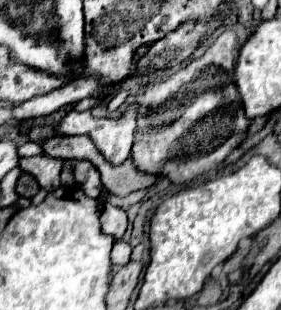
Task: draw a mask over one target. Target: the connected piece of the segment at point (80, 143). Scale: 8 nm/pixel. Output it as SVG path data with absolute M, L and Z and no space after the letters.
M51 136L41 142L43 152L61 160L89 160L101 172L101 152L89 136Z

